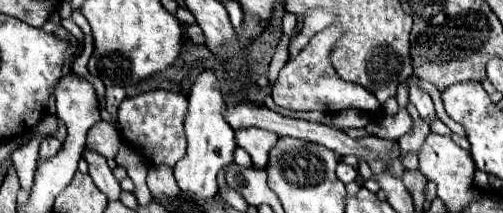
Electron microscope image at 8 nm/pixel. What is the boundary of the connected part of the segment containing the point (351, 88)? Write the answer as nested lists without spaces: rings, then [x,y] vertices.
[[[331,24],[323,32],[315,34],[295,60],[289,60],[283,66],[283,70],[279,72],[279,78],[273,84],[273,94],[271,94],[277,106],[287,110],[319,110],[327,114],[335,114],[349,108],[359,110],[363,114],[375,114],[381,110],[377,98],[371,92],[367,92],[359,84],[349,84],[335,74],[335,68],[329,62],[329,50],[339,38],[341,38],[339,26]]]

